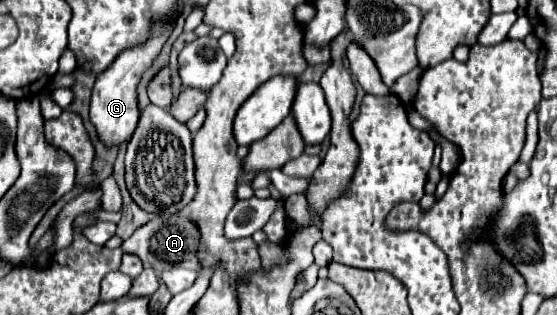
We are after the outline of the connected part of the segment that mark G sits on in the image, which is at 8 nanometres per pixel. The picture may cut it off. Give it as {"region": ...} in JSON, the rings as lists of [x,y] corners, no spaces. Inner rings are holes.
{"region":[[[159,23],[159,27],[153,29],[153,39],[149,39],[145,45],[135,47],[133,51],[127,49],[123,51],[113,65],[103,71],[93,87],[93,97],[91,97],[91,109],[89,109],[89,119],[95,125],[97,137],[103,145],[107,147],[119,147],[121,143],[127,143],[137,127],[139,121],[139,107],[137,107],[137,93],[135,87],[139,83],[141,73],[153,63],[157,53],[161,51],[163,43],[167,41],[169,33],[173,31],[173,25],[167,27],[167,23]]]}

